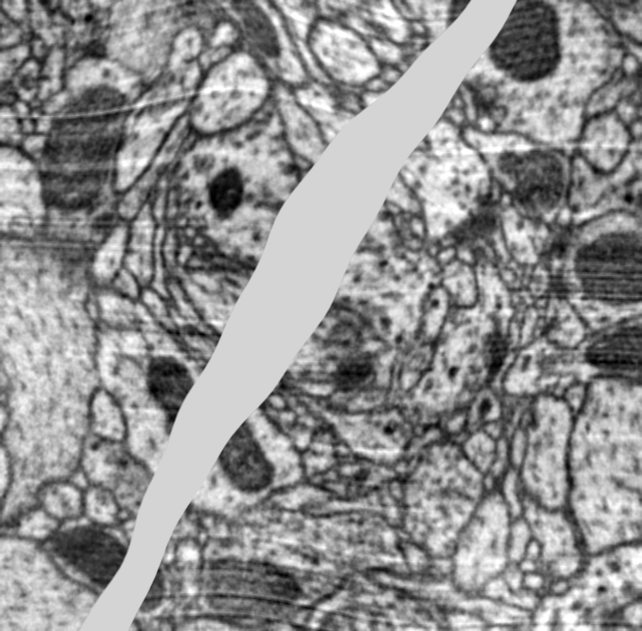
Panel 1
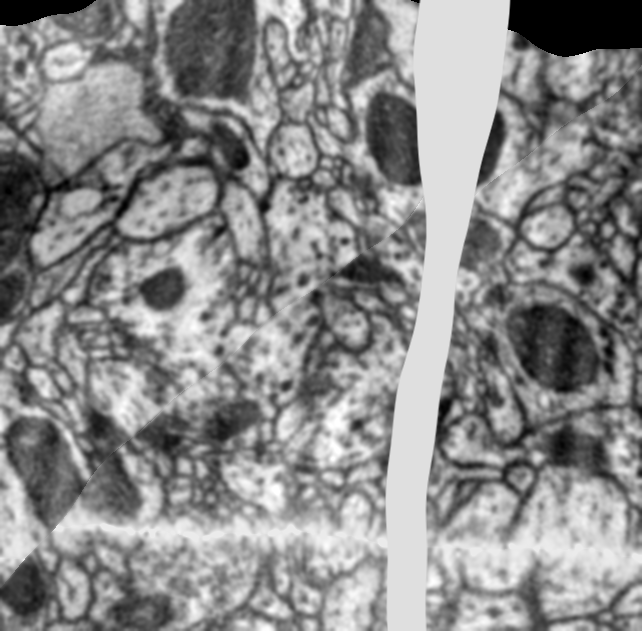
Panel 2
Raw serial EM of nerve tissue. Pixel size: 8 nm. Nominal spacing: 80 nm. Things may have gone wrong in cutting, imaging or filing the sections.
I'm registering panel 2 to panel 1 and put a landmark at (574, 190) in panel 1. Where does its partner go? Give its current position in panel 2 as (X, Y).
(510, 259)

